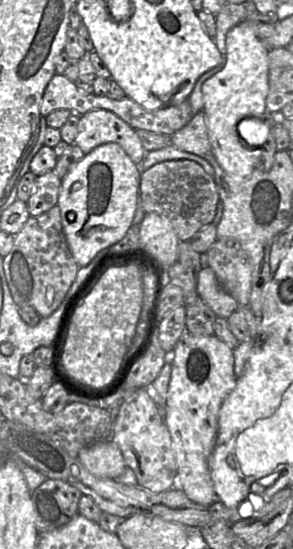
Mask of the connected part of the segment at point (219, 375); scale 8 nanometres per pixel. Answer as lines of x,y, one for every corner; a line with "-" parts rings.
185,332
170,355
170,363
171,377
163,416
171,435
176,459
177,488
183,490
194,503
210,506
218,501
218,497
214,490
208,460
216,444
221,405
235,388
238,379
234,373
233,349
215,335
195,336

